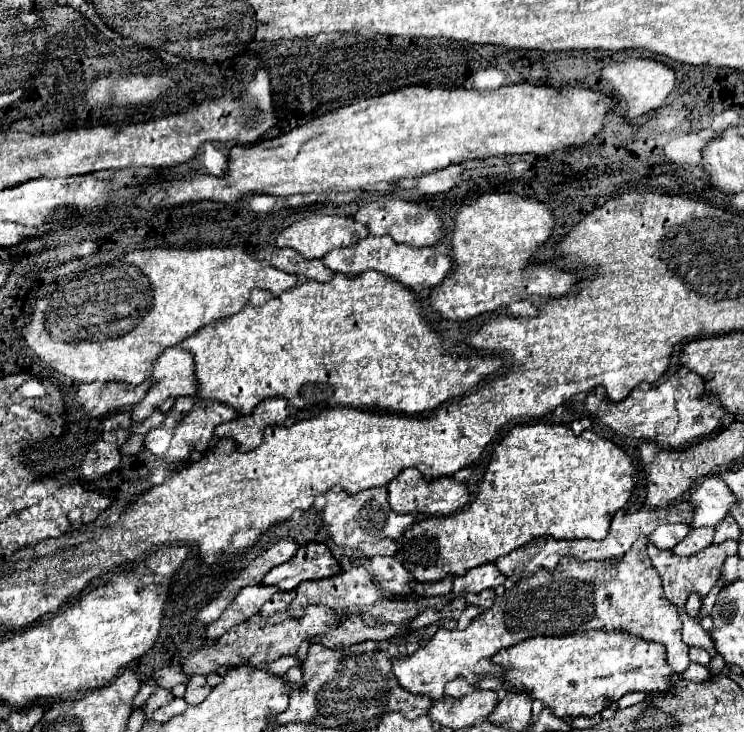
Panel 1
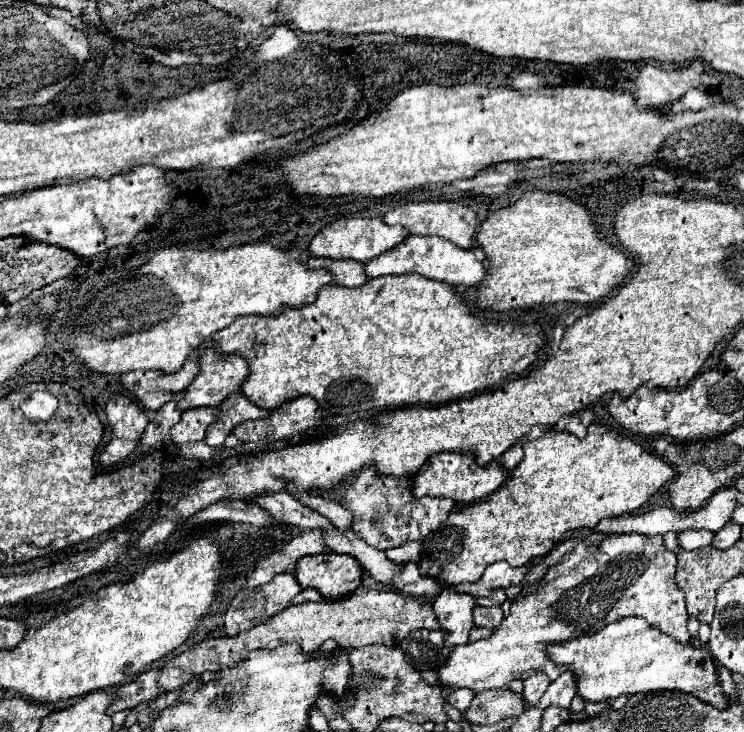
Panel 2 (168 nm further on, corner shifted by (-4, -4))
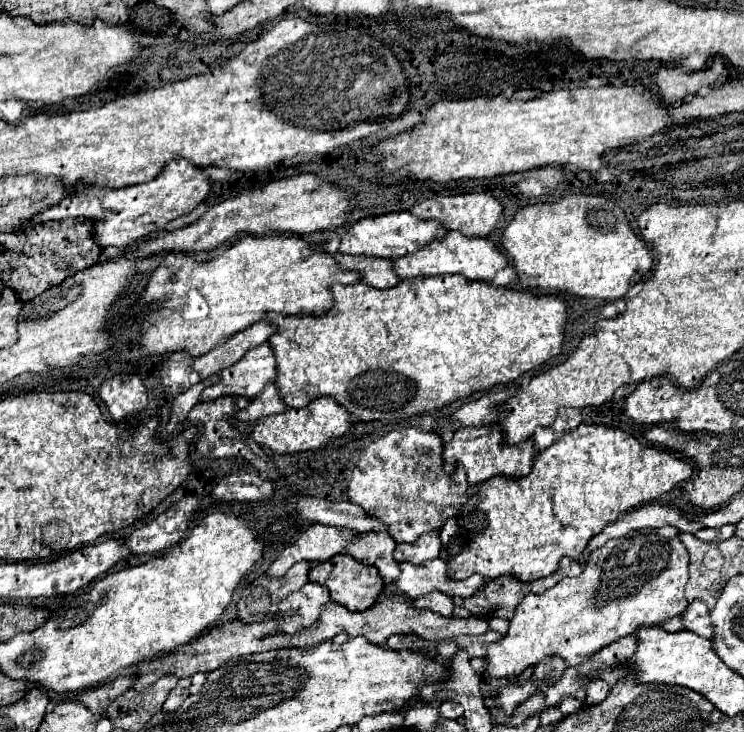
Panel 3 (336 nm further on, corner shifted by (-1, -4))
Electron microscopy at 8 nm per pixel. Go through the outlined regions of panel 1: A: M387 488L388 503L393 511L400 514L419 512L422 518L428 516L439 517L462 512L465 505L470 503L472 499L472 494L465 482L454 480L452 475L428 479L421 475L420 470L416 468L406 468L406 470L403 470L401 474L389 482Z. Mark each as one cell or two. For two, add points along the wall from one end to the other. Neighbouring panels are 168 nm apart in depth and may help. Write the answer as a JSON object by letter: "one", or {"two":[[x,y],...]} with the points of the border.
{"A":"one"}

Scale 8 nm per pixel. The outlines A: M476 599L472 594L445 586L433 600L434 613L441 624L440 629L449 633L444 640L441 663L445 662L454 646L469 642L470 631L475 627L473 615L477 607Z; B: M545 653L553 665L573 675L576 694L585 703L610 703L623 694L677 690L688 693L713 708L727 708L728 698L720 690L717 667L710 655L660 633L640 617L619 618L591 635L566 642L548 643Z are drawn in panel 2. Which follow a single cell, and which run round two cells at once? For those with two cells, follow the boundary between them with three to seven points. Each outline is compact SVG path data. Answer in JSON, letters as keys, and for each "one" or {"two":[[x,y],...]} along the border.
{"A":"one","B":"one"}

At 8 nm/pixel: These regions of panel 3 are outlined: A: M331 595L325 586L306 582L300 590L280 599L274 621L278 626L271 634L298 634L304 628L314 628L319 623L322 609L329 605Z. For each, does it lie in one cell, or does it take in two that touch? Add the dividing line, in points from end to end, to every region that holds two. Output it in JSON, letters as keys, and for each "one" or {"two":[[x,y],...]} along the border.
{"A":"one"}

